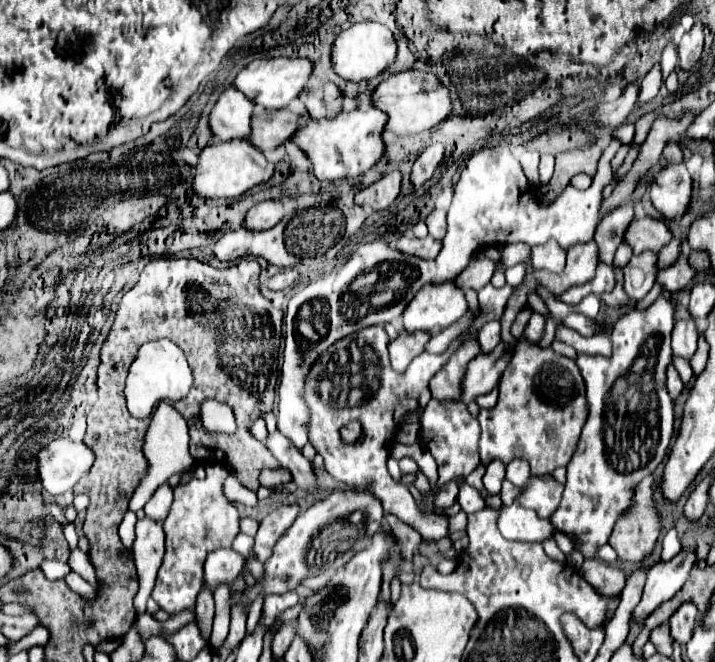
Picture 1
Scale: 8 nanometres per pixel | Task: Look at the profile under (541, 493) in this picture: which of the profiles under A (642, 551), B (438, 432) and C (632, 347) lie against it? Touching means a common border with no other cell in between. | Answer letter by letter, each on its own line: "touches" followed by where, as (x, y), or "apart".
A: apart
B: apart
C: touches (559, 502)

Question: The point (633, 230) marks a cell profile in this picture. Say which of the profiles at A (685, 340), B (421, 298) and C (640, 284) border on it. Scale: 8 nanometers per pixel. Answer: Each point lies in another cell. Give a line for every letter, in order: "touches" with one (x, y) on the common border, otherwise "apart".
A: apart
B: apart
C: touches (645, 251)

